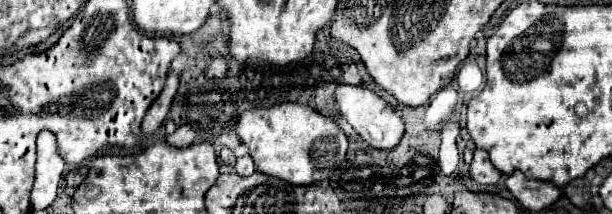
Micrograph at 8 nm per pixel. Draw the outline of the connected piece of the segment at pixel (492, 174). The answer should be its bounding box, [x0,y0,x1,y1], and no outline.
[469,149,501,187]

